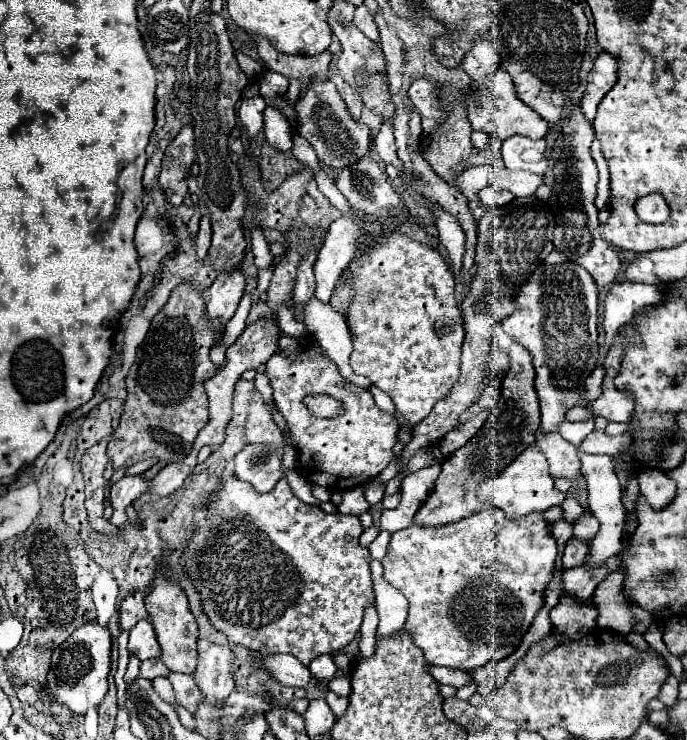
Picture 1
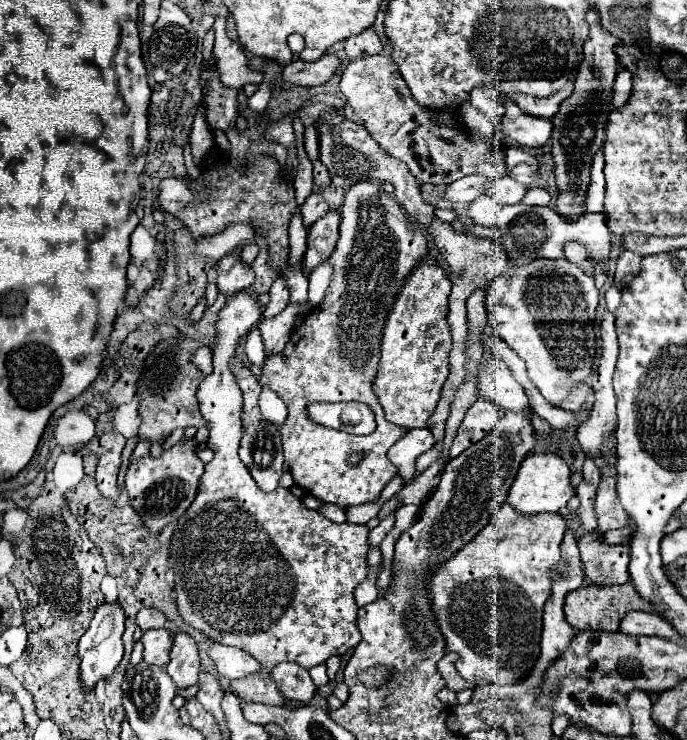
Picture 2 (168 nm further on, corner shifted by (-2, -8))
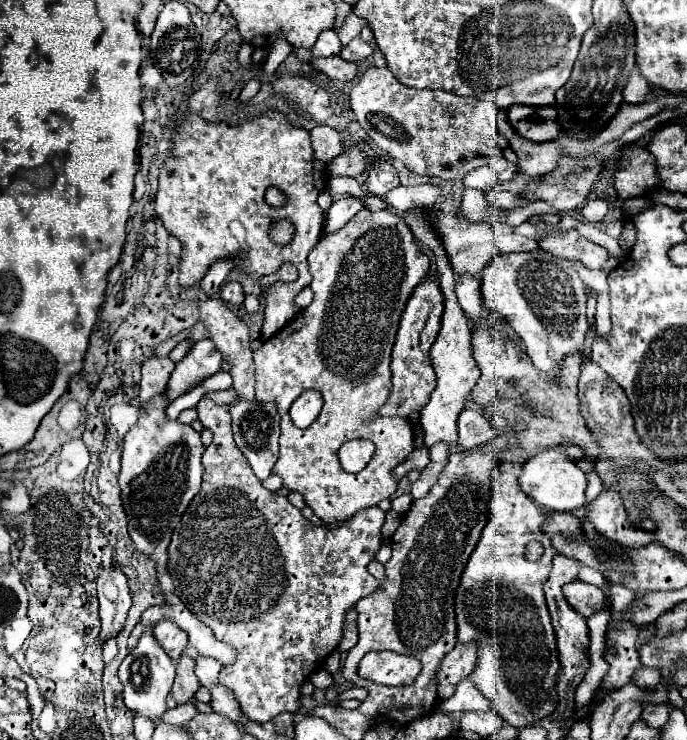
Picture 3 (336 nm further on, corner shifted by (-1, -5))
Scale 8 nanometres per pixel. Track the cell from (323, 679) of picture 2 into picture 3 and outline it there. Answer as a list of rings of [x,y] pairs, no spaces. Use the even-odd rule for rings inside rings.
[[[327,669],[315,671],[309,681],[311,681],[317,689],[327,689],[327,687],[333,687],[333,685],[335,685],[335,681],[333,681],[333,677],[331,677],[331,673],[329,673]]]

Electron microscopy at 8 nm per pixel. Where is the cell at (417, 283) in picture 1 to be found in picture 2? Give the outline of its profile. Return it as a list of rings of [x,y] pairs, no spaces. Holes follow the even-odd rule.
[[[420,262],[404,280],[382,328],[380,364],[374,392],[386,418],[406,430],[426,428],[434,412],[442,384],[448,378],[448,352],[452,336],[448,328],[448,296],[452,282],[438,264]]]

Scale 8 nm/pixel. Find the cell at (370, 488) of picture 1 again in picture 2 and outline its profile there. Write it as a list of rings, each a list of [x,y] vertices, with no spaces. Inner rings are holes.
[[[428,428],[406,430],[404,436],[388,450],[388,458],[398,468],[402,482],[408,484],[414,478],[416,458],[434,446],[434,436]]]

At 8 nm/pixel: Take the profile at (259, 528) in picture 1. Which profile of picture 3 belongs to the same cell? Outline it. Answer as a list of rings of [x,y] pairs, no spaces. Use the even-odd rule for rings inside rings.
[[[201,399],[197,413],[199,421],[213,431],[213,441],[202,456],[207,471],[203,475],[201,491],[189,503],[173,531],[169,545],[169,575],[175,593],[187,609],[209,625],[219,641],[237,651],[235,663],[221,669],[219,681],[235,693],[249,719],[263,723],[283,711],[295,713],[301,707],[301,683],[307,681],[311,673],[319,671],[327,655],[337,649],[343,635],[345,613],[379,587],[379,581],[369,575],[367,565],[381,547],[385,511],[377,505],[361,509],[355,517],[333,529],[311,523],[287,501],[287,497],[267,491],[255,477],[234,441],[229,405],[215,405],[211,399]]]

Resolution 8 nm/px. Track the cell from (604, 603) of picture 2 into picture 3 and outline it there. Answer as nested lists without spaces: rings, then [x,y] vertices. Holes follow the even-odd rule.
[[[571,581],[563,587],[563,593],[569,601],[569,605],[579,611],[583,617],[591,617],[593,613],[601,611],[605,605],[605,595],[599,587],[583,583],[583,581]]]

